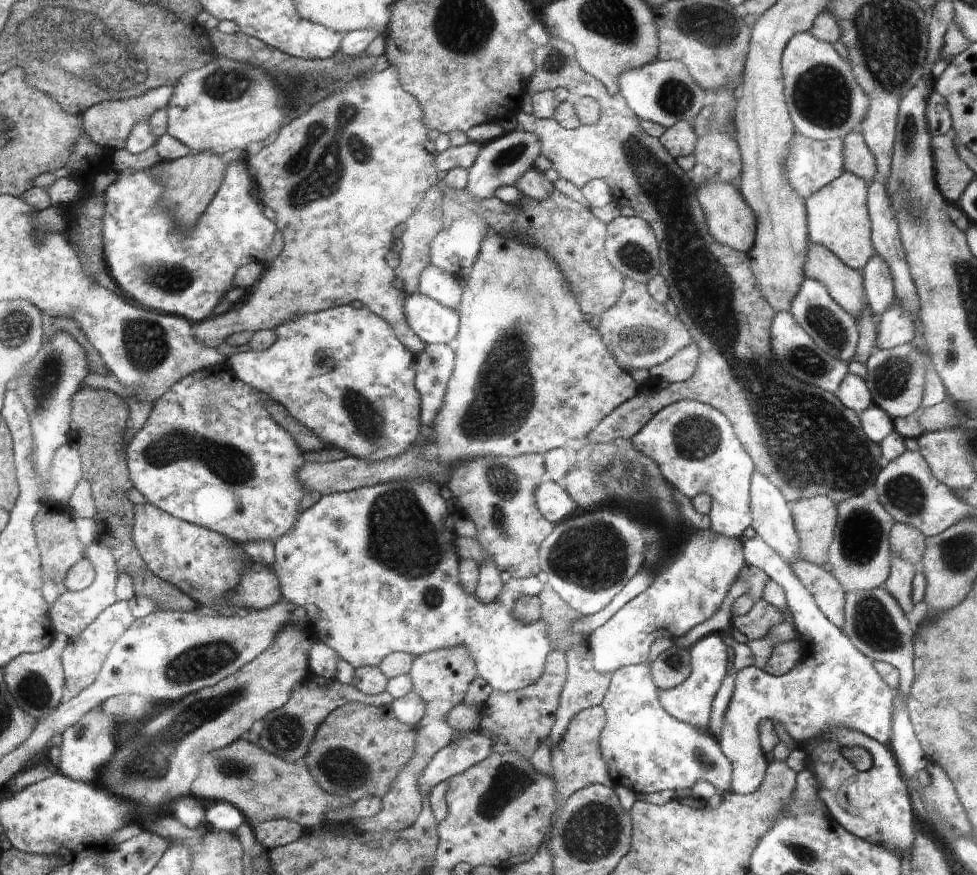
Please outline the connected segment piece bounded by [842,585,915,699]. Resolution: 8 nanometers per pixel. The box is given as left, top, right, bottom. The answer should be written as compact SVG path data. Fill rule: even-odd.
M883 585L875 589L845 591L845 621L842 631L871 661L884 661L899 669L898 693L908 699L914 678L912 639L915 631L905 612Z

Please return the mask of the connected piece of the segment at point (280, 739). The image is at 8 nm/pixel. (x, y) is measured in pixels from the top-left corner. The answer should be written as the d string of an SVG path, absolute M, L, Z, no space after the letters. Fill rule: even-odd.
M306 680L302 686L293 691L292 698L282 709L264 717L264 722L262 722L264 726L260 732L260 746L264 746L264 750L268 750L270 754L276 754L276 756L284 758L285 761L295 763L300 758L304 758L306 752L310 752L311 742L314 740L320 724L339 706L357 702L390 708L394 699L387 691L379 695L367 695L356 687L341 683L338 680L332 680L323 685Z

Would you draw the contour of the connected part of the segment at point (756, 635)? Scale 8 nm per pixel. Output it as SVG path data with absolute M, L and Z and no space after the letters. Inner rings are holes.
M760 598L746 614L734 616L731 624L748 641L755 641L765 639L770 628L784 620L785 616L775 606Z

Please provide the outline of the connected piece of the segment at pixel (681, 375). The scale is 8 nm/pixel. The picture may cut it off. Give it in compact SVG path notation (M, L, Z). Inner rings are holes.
M693 342L676 352L674 356L668 359L668 362L663 362L660 366L653 366L648 371L651 376L658 376L666 382L679 383L694 374L700 355L700 348Z

